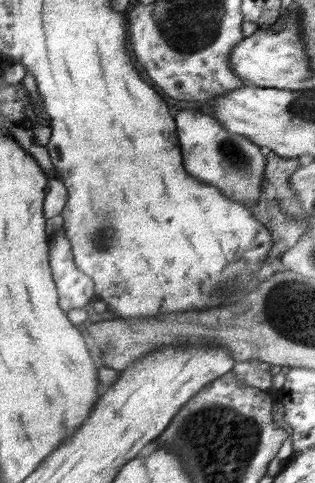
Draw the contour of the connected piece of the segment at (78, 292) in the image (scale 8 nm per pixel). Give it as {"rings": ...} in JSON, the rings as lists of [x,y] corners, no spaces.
{"rings":[[[62,232],[51,241],[49,263],[63,311],[84,308],[95,299],[93,278],[77,269],[71,244]]]}

